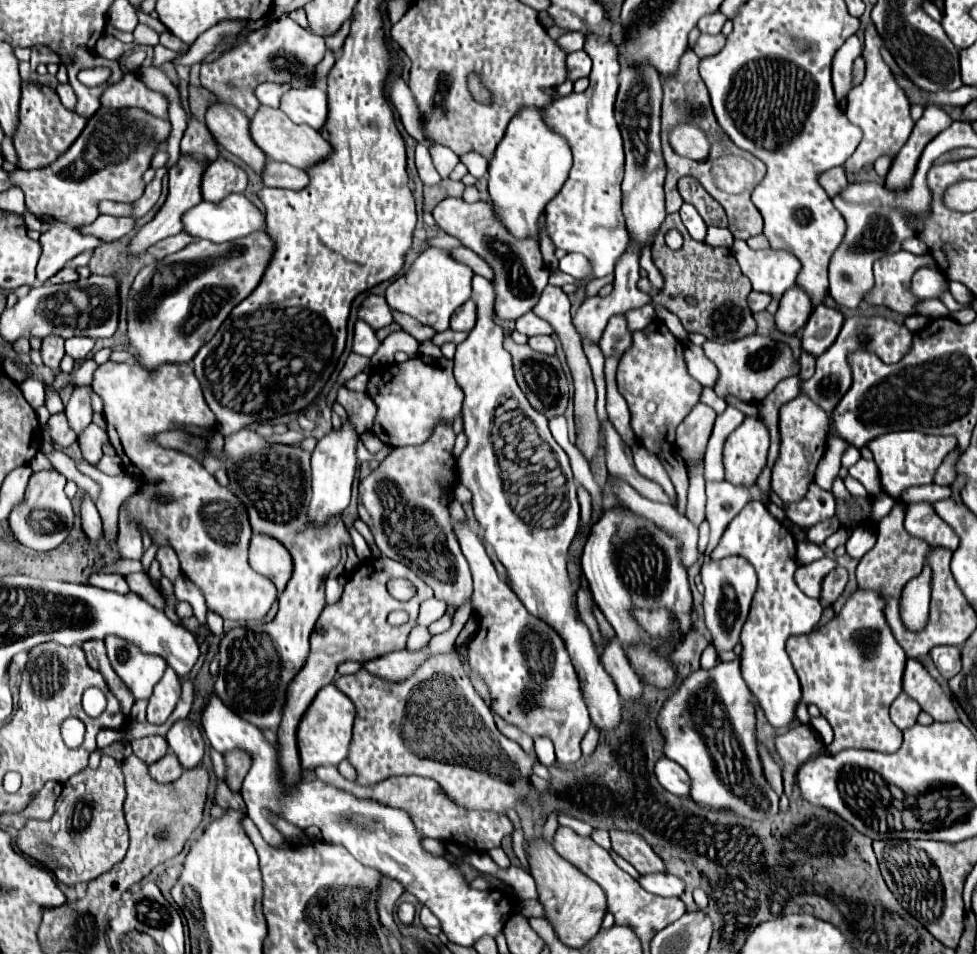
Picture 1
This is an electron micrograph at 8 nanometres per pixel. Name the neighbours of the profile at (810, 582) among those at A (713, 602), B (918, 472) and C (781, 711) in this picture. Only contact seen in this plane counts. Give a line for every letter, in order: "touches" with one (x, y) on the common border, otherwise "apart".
A: apart
B: apart
C: touches (799, 587)

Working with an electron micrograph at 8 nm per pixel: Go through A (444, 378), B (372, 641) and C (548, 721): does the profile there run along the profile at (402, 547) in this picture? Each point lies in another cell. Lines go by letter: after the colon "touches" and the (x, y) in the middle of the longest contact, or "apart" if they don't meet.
A: touches (428, 438)
B: touches (402, 563)
C: touches (464, 557)

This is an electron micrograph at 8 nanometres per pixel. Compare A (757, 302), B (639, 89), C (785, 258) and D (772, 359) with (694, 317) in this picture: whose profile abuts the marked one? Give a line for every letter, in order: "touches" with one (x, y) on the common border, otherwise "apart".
A: touches (747, 303)
B: touches (656, 229)
C: touches (741, 269)
D: touches (730, 341)

